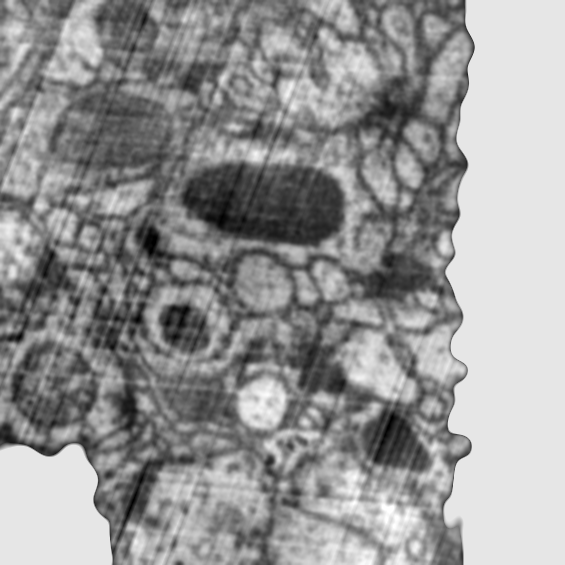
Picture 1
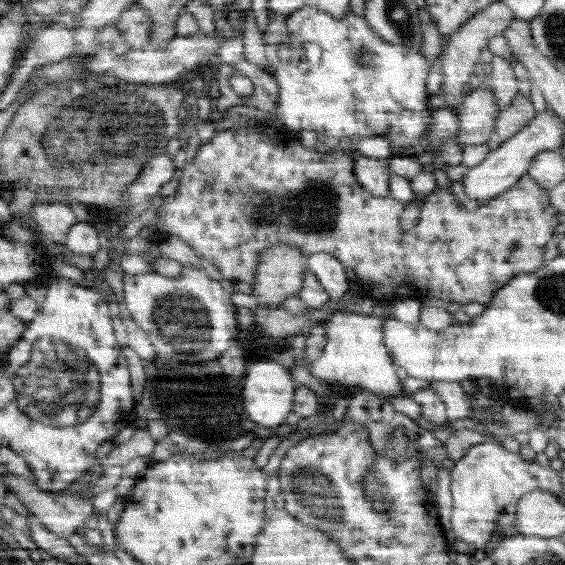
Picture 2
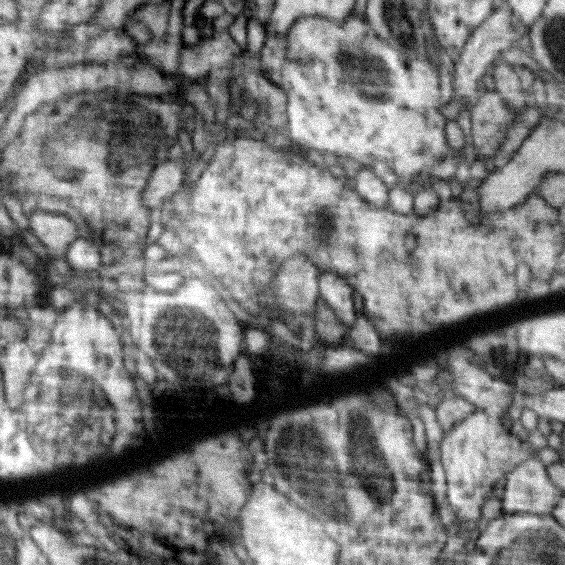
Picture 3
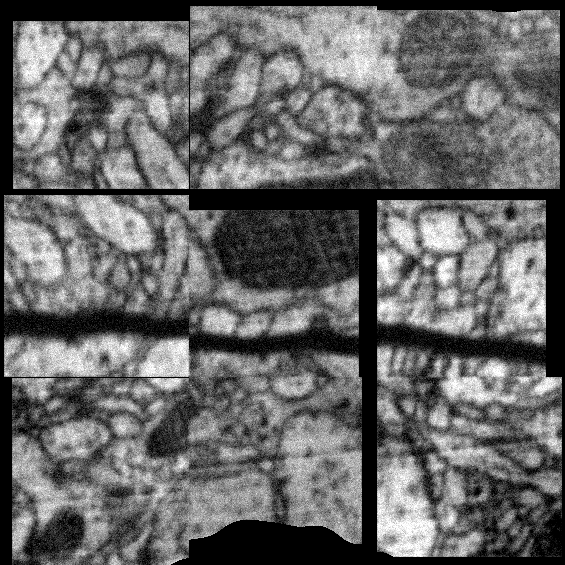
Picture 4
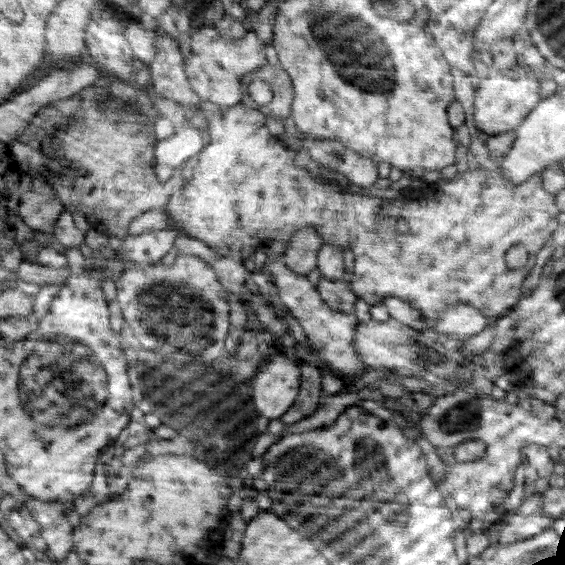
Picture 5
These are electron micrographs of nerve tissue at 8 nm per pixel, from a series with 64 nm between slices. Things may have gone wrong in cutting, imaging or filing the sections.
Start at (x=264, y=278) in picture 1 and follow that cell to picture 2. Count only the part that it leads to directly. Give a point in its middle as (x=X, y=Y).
(x=282, y=274)

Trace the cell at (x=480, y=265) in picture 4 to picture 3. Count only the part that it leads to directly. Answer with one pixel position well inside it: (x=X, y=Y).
(x=55, y=231)

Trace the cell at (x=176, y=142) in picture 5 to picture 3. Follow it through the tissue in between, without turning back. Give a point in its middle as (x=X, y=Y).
(x=166, y=181)

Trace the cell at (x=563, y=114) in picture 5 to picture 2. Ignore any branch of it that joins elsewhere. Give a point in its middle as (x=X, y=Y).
(x=503, y=169)

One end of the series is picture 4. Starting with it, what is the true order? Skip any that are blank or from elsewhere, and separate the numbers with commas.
4, 1, 2, 3, 5

